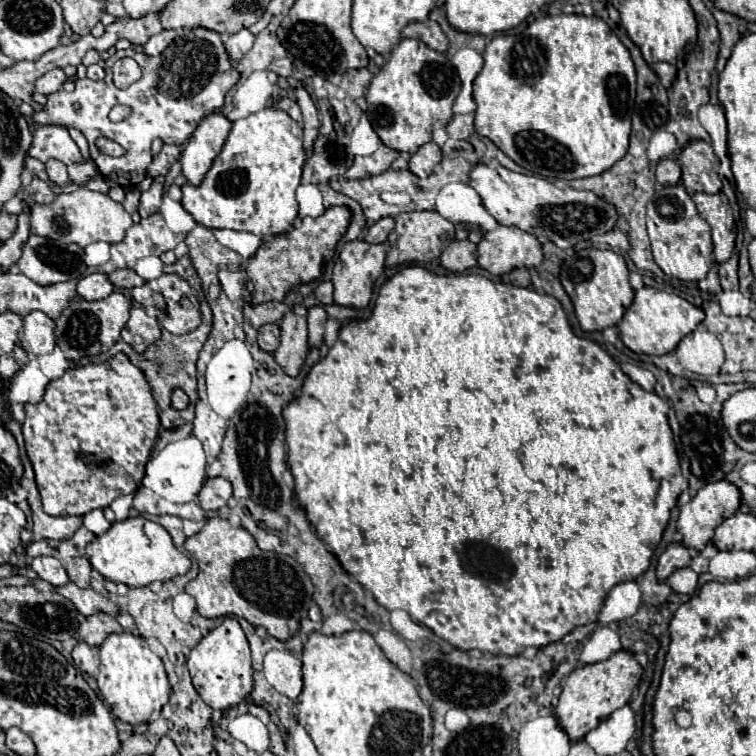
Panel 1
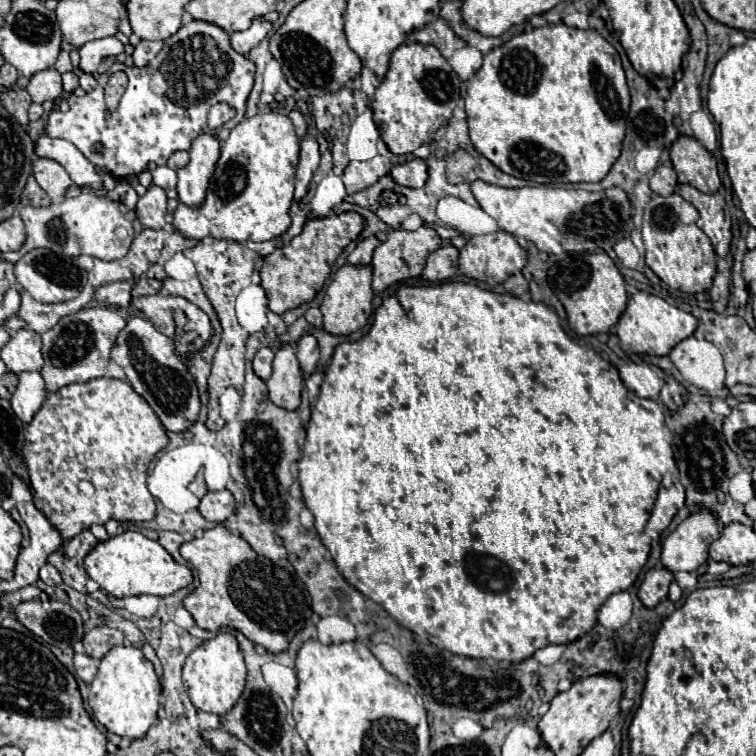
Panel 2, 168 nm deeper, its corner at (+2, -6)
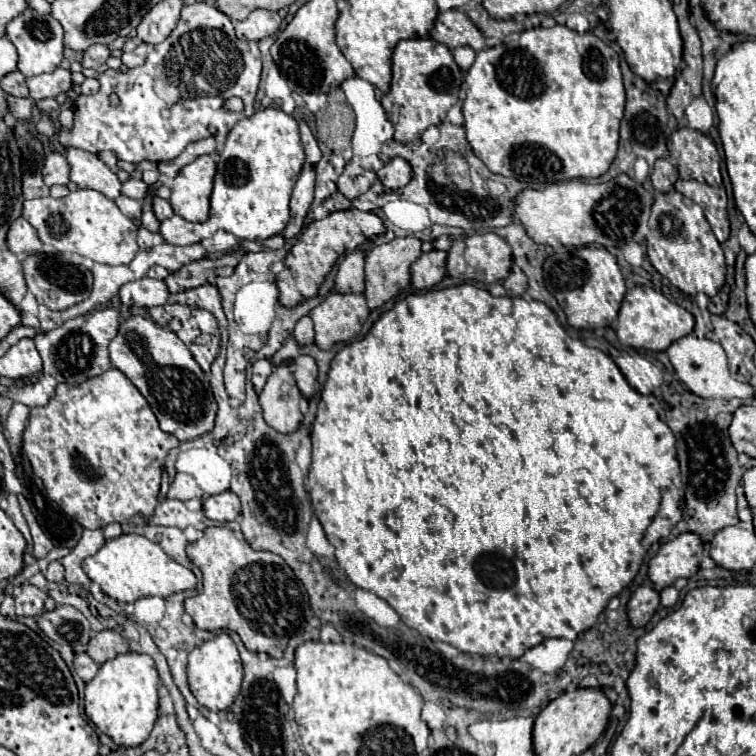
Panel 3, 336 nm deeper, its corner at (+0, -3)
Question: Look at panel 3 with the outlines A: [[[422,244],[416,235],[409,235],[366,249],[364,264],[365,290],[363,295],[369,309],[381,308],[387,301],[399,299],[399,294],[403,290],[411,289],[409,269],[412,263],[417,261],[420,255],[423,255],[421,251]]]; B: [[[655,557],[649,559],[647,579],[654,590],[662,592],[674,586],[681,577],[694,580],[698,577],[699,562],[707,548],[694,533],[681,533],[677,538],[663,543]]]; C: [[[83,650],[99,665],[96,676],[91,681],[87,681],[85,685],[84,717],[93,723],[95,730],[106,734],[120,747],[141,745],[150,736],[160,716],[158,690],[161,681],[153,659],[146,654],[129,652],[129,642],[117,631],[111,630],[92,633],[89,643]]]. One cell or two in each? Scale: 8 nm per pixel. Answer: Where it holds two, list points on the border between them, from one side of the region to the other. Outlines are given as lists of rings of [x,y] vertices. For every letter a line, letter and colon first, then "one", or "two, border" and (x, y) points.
A: one
B: one
C: two, border (128, 652), (117, 654), (99, 666)

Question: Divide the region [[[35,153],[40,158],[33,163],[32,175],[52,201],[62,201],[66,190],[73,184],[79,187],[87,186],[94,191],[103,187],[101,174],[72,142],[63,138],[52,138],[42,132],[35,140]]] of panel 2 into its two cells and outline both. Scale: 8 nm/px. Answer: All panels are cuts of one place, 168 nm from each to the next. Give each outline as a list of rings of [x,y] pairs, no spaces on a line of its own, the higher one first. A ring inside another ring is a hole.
[[[42,132],[35,140],[35,153],[63,166],[74,185],[87,186],[94,191],[103,187],[101,174],[72,142]]]
[[[38,158],[33,163],[32,175],[54,202],[62,201],[65,198],[66,190],[73,185],[72,179],[63,166],[48,158]]]

